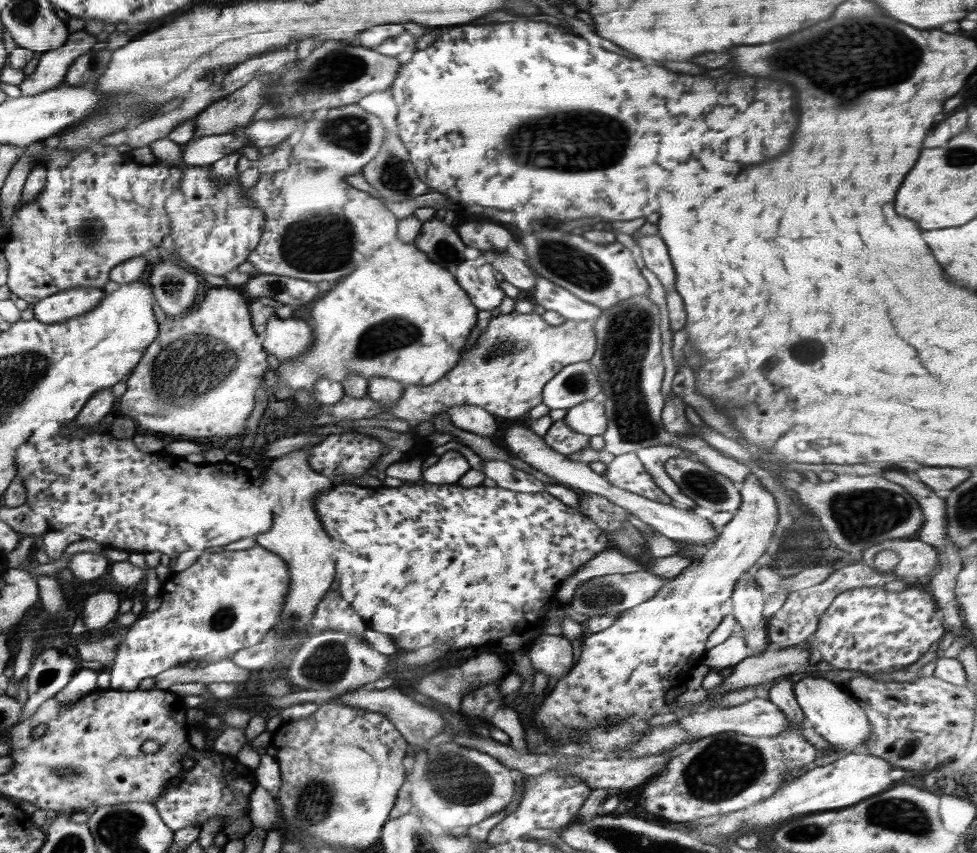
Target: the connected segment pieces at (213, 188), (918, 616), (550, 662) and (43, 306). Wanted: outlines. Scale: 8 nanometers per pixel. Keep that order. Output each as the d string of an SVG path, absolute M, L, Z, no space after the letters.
M211 165L190 166L181 171L180 188L165 204L170 235L180 256L165 255L163 261L186 264L208 273L208 276L225 277L246 262L246 257L259 243L265 223L264 211L253 206L251 198L247 198L247 189L242 187L238 176L228 186L219 186L219 182L211 178Z
M854 588L834 598L826 612L820 616L811 639L805 641L805 647L815 657L812 663L815 663L816 668L812 666L813 670L858 670L874 677L877 673L896 672L903 666L914 664L945 632L938 606L930 592L920 588L906 588L904 592L886 592L884 588Z
M544 634L532 642L529 653L535 671L545 672L548 676L564 678L573 667L571 641L562 634Z
M72 288L46 297L33 308L34 319L48 324L64 322L90 312L105 296L102 288Z

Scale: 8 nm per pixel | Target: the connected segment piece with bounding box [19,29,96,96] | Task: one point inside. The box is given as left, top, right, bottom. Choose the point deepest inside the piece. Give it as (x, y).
(54, 65)

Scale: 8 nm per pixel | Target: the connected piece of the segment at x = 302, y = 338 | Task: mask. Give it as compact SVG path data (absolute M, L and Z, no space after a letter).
M278 316L267 322L263 334L263 349L287 362L306 352L313 343L313 328L304 320L291 316L281 319Z

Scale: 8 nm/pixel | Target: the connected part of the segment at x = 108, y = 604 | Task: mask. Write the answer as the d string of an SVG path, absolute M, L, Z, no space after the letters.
M102 591L90 595L84 605L84 626L89 633L95 633L106 627L119 612L121 596L111 591Z

